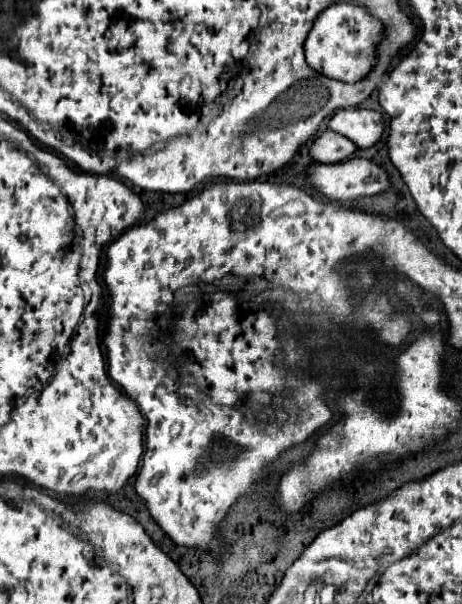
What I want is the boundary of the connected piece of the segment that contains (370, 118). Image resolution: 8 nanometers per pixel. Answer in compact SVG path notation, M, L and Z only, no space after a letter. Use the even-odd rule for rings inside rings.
M339 110L329 120L329 130L349 138L357 148L369 148L383 134L383 116L375 110Z

